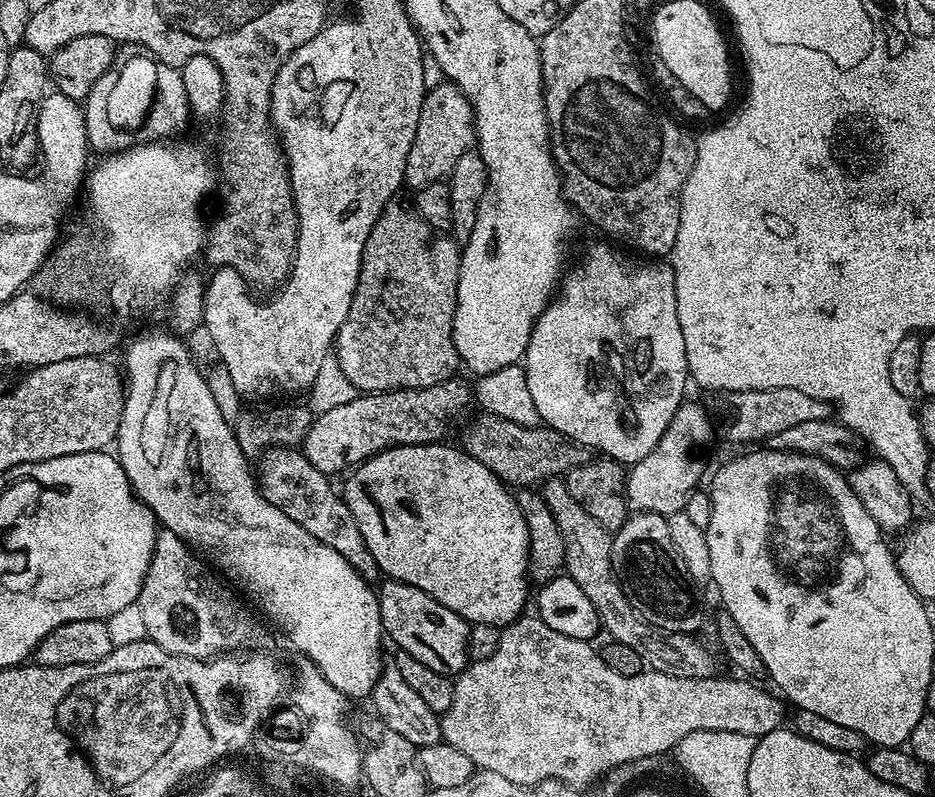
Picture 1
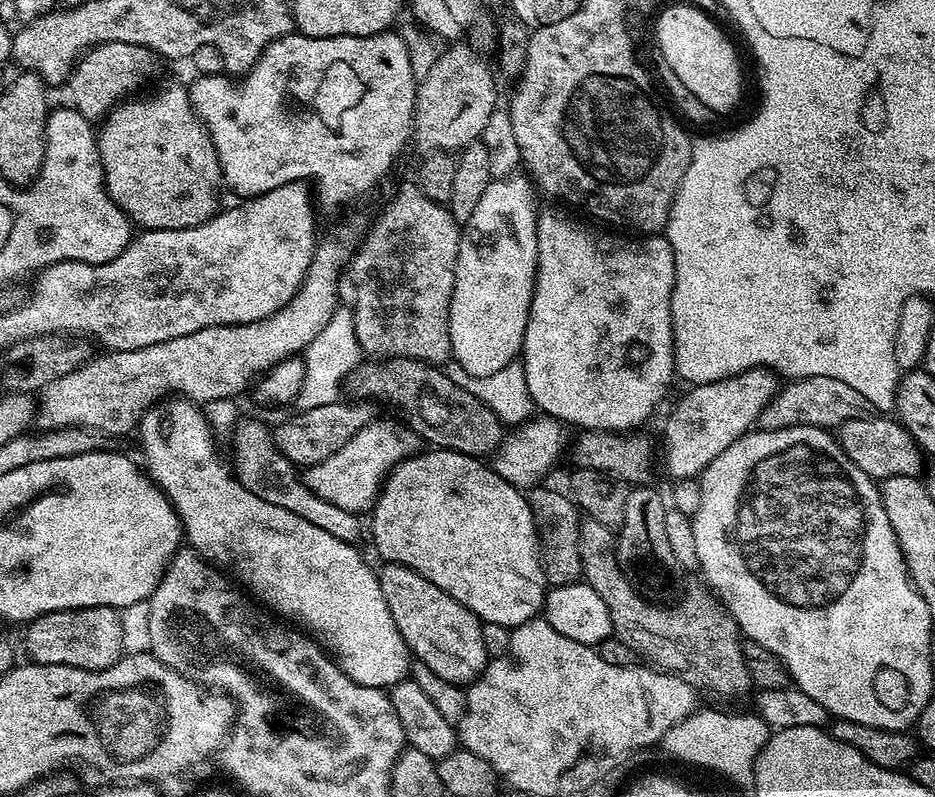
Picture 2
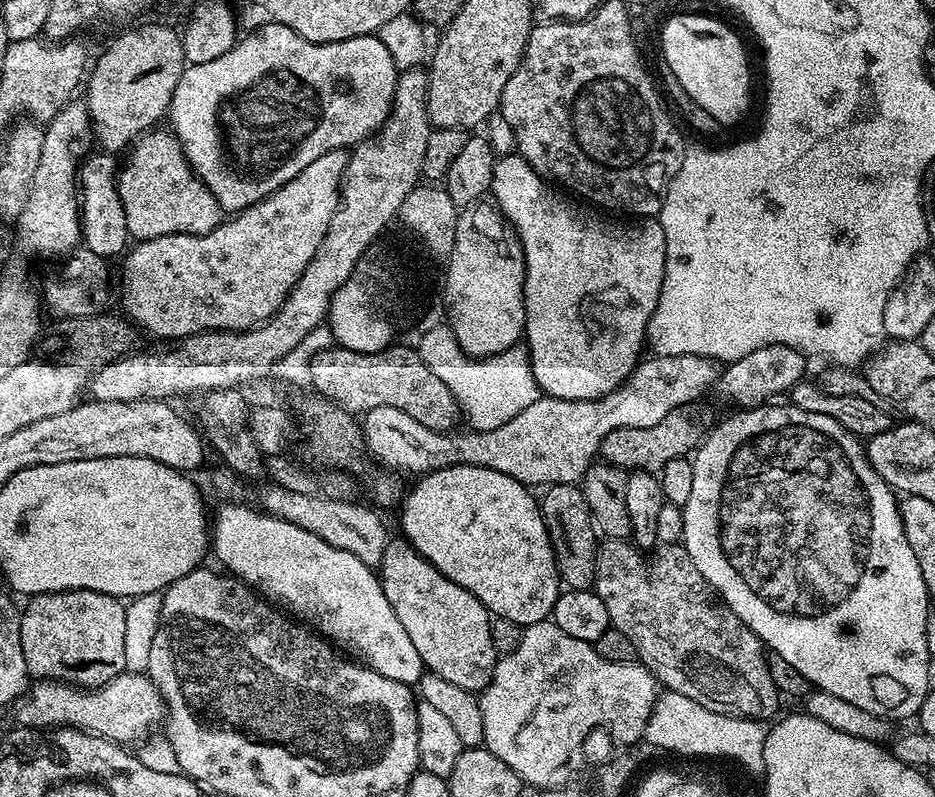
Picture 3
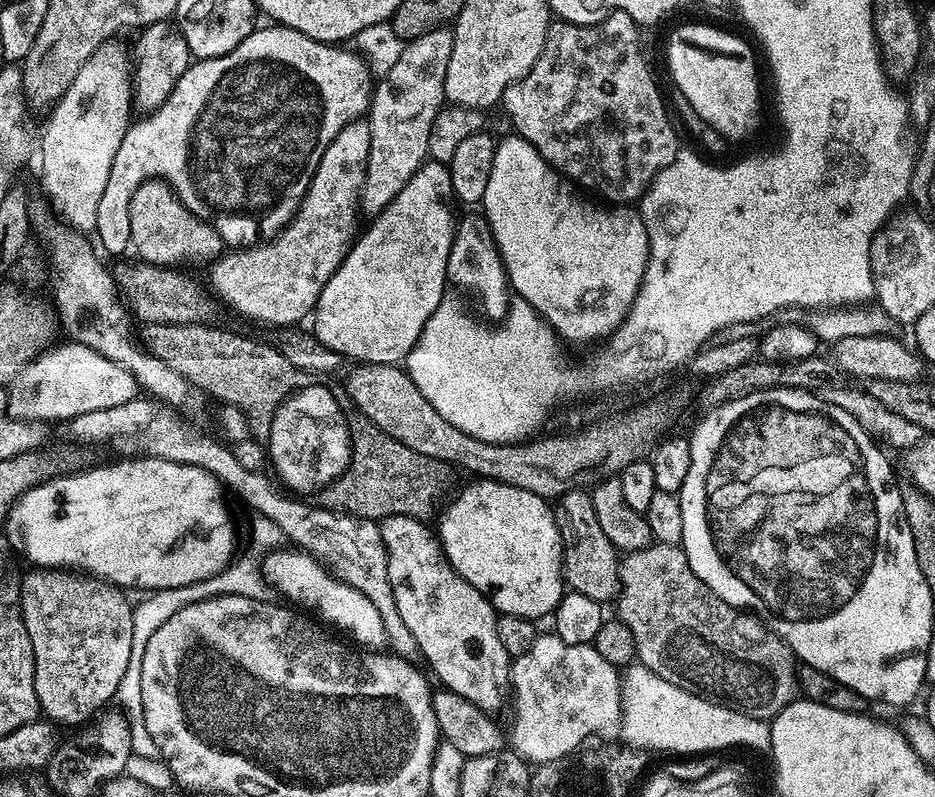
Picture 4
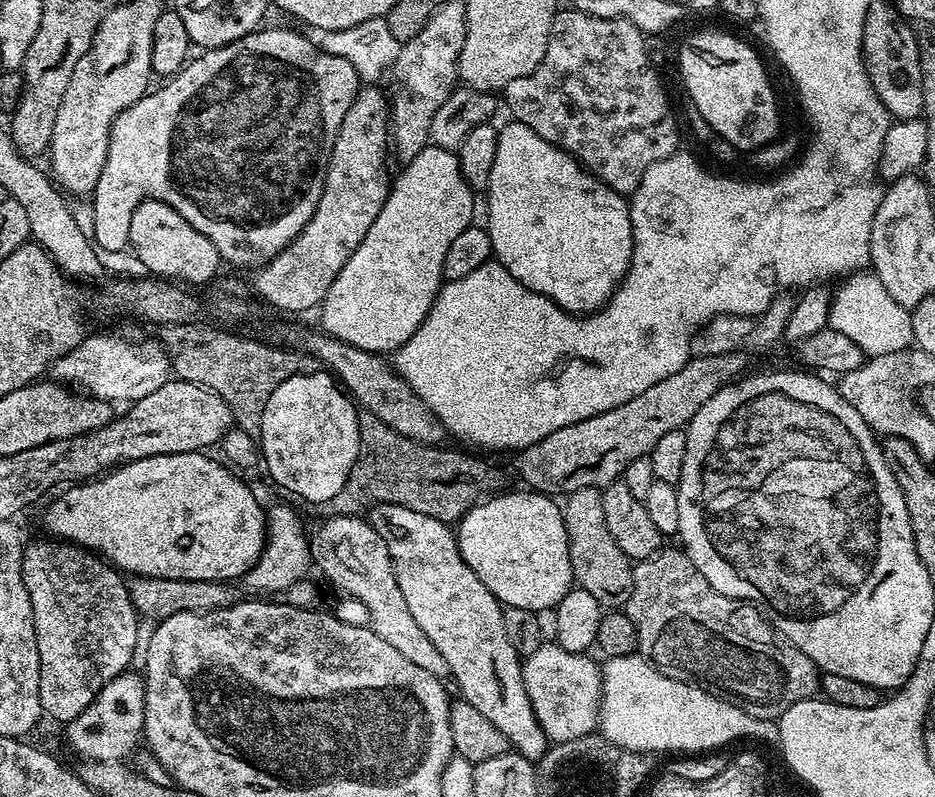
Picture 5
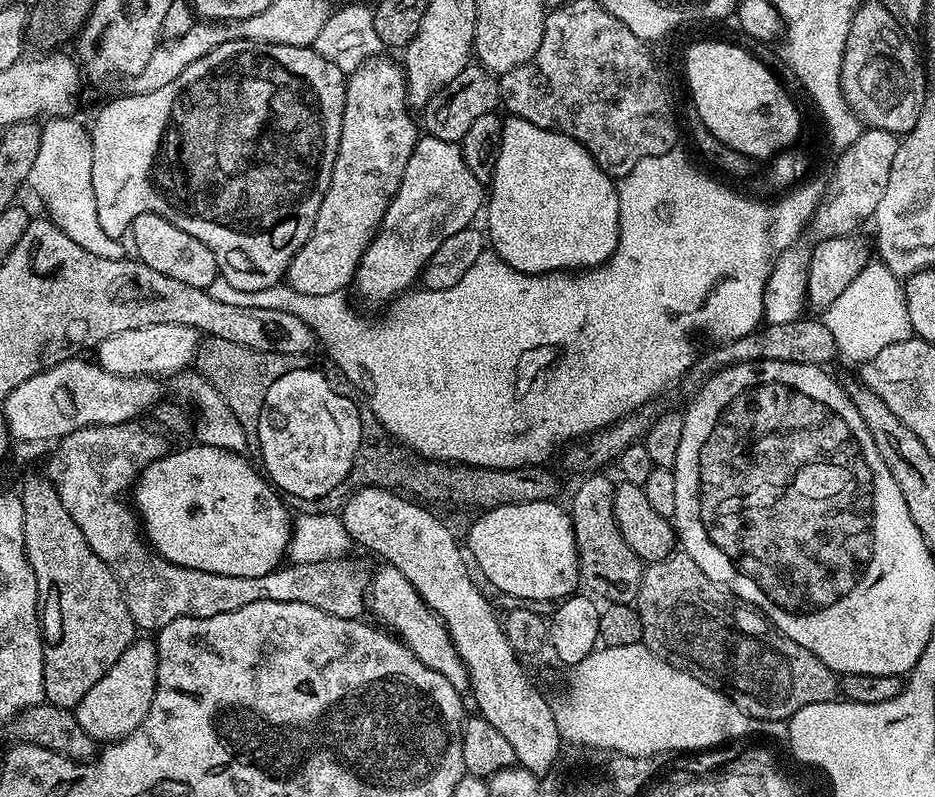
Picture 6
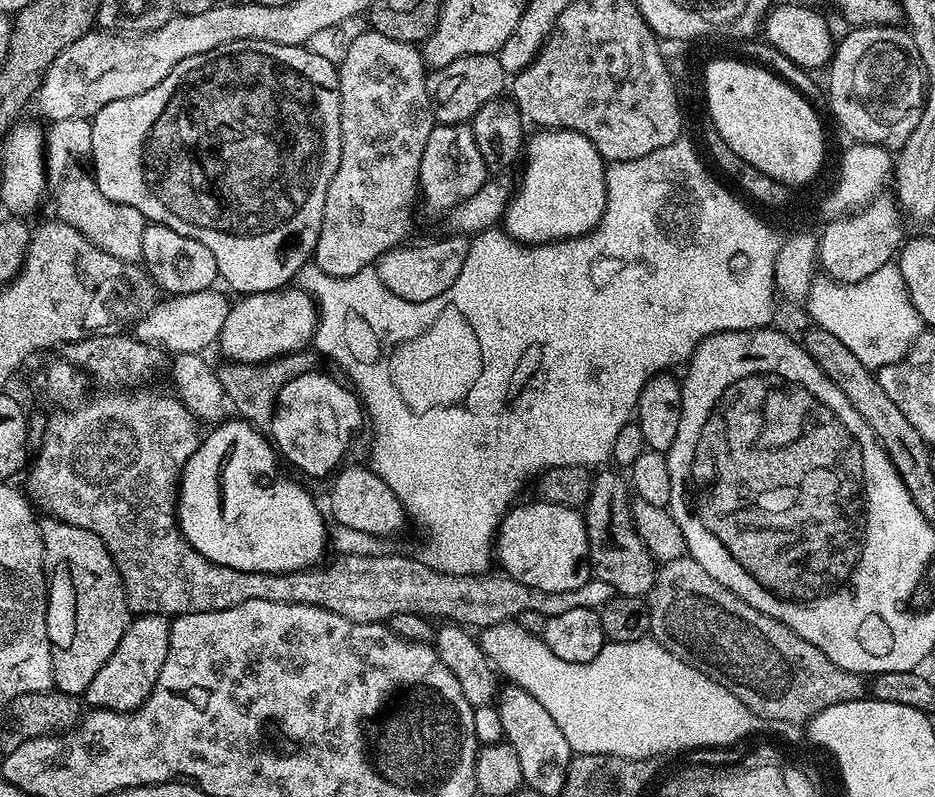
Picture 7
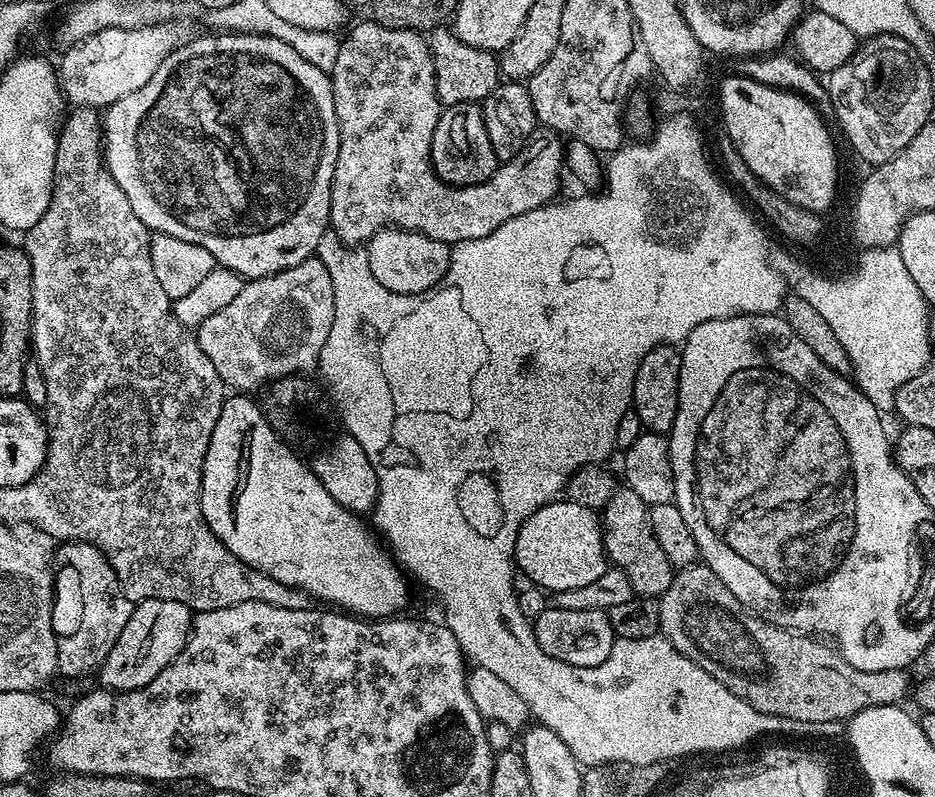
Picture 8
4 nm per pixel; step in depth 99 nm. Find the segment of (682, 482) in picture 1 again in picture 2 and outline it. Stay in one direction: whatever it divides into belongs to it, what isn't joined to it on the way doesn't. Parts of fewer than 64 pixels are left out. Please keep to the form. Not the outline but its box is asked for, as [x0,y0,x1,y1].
[662,367,782,481]

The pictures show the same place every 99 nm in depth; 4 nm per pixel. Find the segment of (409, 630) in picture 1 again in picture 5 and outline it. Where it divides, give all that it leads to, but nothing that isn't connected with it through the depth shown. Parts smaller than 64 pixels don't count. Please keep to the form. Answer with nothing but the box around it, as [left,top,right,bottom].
[366,504,550,762]

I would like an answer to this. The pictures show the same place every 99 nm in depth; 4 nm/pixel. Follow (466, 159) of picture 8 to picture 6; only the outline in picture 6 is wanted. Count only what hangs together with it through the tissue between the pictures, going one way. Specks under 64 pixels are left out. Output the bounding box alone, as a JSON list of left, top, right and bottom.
[354,135,485,302]

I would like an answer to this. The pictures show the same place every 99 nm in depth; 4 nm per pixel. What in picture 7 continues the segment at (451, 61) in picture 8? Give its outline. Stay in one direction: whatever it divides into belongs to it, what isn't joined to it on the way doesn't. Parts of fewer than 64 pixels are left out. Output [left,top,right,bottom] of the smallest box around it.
[426,54,506,124]

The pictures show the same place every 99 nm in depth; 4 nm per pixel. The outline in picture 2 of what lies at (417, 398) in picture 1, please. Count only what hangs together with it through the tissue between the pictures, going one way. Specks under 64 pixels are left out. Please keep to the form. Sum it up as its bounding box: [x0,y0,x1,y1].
[274,402,373,466]

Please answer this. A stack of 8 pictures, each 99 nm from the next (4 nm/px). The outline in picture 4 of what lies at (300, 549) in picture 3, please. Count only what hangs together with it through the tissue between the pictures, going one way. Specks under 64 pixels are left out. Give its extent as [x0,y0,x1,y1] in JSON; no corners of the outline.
[262,550,389,650]

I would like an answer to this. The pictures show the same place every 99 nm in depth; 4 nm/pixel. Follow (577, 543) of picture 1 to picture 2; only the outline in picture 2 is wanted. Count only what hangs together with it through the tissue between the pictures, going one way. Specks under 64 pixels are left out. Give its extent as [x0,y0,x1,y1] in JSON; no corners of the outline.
[578,519,753,696]

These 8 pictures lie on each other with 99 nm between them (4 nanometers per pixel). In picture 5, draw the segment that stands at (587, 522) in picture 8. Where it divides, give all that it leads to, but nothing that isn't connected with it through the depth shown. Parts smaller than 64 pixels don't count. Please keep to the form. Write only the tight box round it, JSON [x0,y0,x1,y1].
[458,491,574,614]

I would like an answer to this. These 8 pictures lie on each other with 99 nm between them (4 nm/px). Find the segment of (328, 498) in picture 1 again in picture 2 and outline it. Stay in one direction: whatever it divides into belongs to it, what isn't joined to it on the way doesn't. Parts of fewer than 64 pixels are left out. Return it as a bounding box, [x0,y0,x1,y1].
[230,418,361,544]

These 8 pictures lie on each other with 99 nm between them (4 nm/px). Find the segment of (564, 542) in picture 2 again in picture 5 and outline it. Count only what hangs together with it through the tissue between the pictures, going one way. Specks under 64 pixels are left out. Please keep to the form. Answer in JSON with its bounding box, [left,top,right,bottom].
[562,488,634,610]

